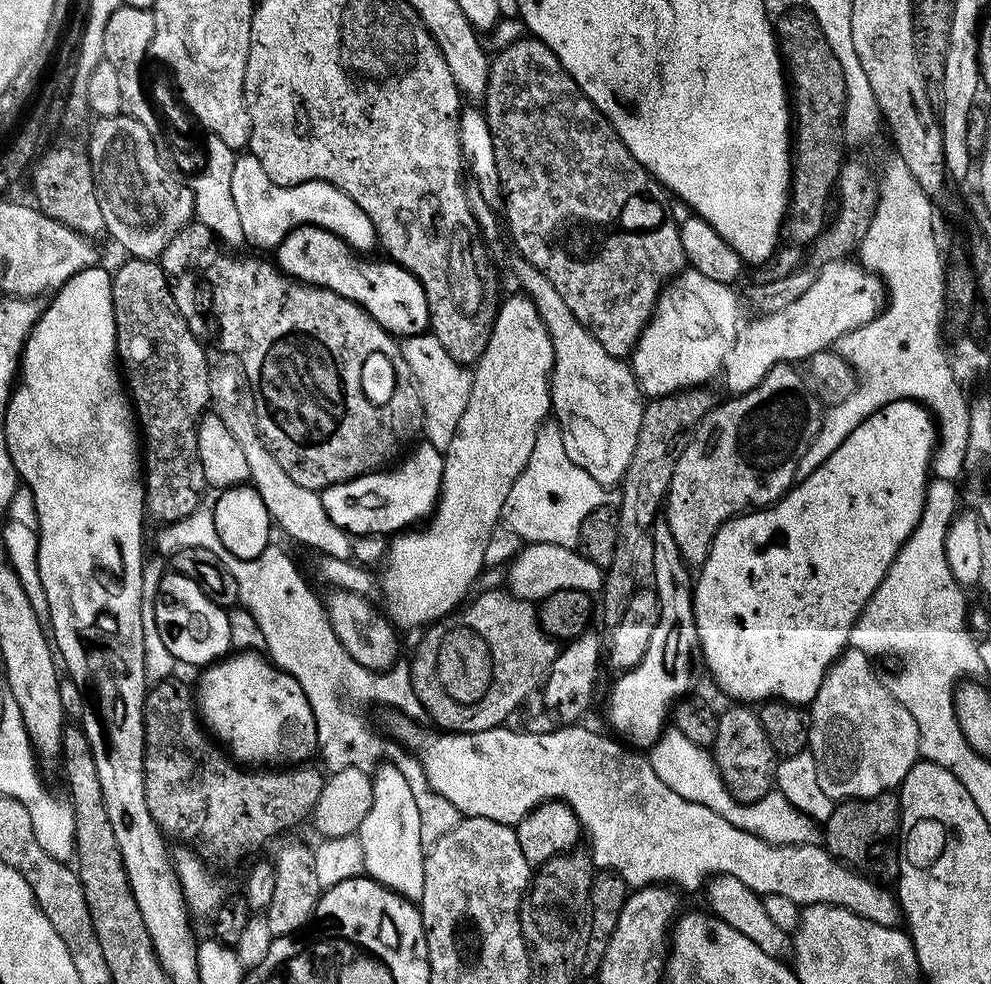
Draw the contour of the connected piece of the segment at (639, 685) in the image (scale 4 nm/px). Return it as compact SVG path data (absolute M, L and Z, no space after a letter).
M659 514L653 519L650 529L653 542L653 564L651 575L656 576L656 625L650 634L646 654L635 668L627 669L615 682L608 702L608 718L613 728L636 750L650 750L663 735L664 722L667 723L675 700L694 695L706 696L712 691L707 671L692 672L698 668L701 655L696 610L694 607L694 576L685 560L678 542L674 540L674 530L670 530L667 515Z

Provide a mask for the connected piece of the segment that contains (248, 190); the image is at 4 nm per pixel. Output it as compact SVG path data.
M244 152L236 157L230 186L233 187L234 204L241 215L244 238L249 245L252 243L272 250L293 229L304 224L316 224L319 228L325 228L342 237L361 254L371 253L368 251L377 247L374 222L366 218L366 214L352 201L352 197L342 194L342 190L338 190L333 184L311 180L284 188L269 178L261 163L251 153Z

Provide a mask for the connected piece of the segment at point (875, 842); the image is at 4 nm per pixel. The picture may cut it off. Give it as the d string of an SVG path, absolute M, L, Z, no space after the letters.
M895 791L877 792L869 794L863 798L853 798L833 807L830 818L822 828L822 844L833 856L839 856L845 862L860 866L863 860L876 860L888 848L888 843L892 840L892 835L897 835L900 827L900 798Z

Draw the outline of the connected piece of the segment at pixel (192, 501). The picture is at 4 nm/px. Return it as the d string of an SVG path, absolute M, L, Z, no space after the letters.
M135 258L125 259L125 264L120 269L112 272L112 301L114 302L114 318L116 319L116 355L119 367L122 369L123 379L126 381L127 391L134 405L134 415L138 421L139 431L142 433L142 479L144 481L144 503L149 517L161 520L161 525L169 525L175 521L186 519L188 515L194 515L201 507L200 499L204 496L206 485L204 471L202 470L202 458L198 458L198 426L201 416L205 415L210 408L210 356L200 345L198 337L192 333L190 320L179 312L171 296L169 282L159 263L150 260L138 260Z

